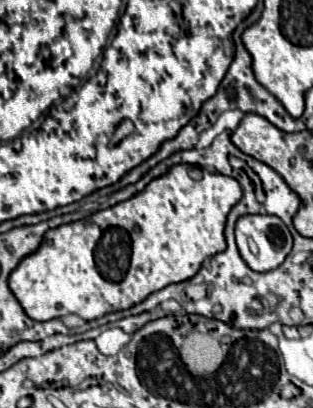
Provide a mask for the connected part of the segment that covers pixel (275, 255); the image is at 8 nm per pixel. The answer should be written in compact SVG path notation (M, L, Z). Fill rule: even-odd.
M243 215L235 223L235 239L243 261L253 271L271 271L291 253L293 237L275 215Z

